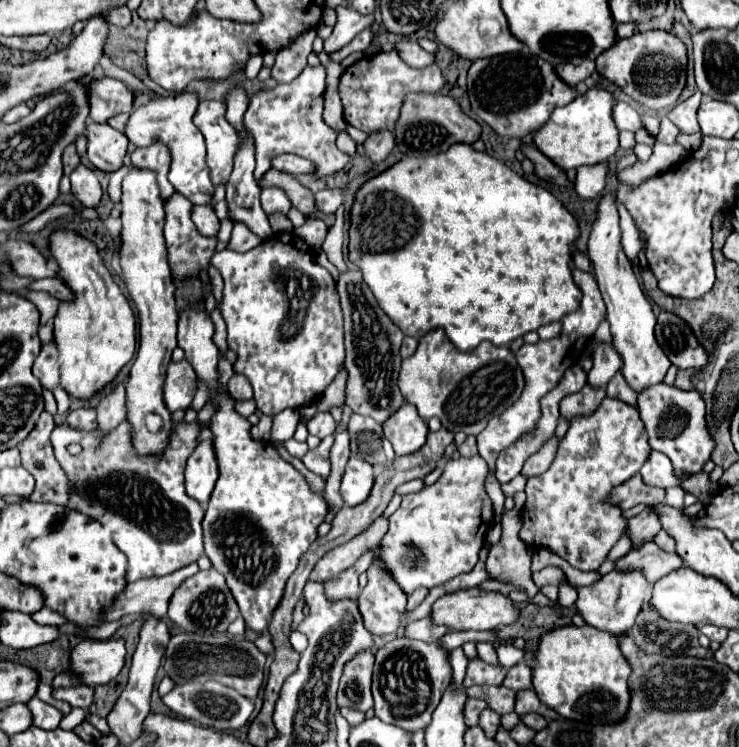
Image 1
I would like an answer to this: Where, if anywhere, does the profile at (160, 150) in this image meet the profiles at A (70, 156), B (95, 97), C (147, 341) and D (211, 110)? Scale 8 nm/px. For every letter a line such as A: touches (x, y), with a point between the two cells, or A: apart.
A: apart
B: apart
C: touches (156, 178)
D: apart

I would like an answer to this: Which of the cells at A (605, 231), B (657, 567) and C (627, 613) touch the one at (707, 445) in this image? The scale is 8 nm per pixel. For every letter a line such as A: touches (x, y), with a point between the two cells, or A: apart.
A: touches (650, 387)
B: apart
C: apart

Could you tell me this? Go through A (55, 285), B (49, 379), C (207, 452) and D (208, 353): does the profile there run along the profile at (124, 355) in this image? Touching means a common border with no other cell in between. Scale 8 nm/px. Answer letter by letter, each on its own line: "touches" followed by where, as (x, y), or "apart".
A: touches (67, 287)
B: touches (58, 360)
C: apart
D: apart

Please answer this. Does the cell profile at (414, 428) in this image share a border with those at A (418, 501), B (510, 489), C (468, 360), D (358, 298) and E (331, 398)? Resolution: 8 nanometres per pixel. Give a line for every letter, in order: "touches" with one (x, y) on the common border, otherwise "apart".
A: apart
B: apart
C: touches (417, 410)
D: touches (393, 413)
E: apart

